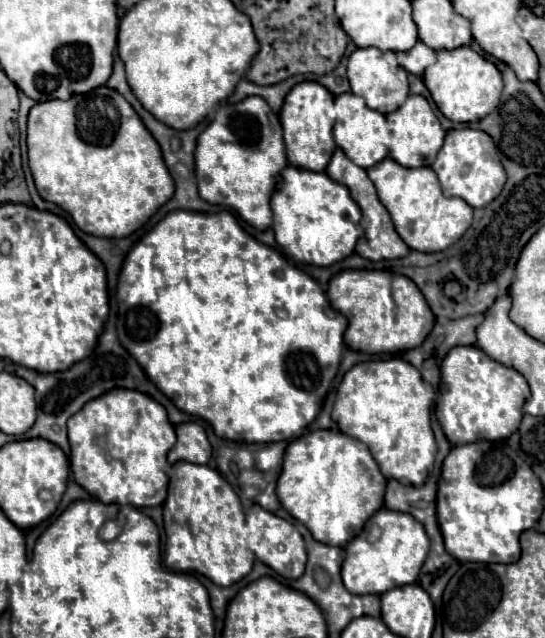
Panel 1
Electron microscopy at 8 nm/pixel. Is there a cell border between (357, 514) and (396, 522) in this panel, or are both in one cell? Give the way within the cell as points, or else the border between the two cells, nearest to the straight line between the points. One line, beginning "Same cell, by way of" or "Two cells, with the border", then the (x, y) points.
Two cells, with the border (343, 549), (352, 538), (361, 533), (371, 515), (378, 512), (384, 506)

